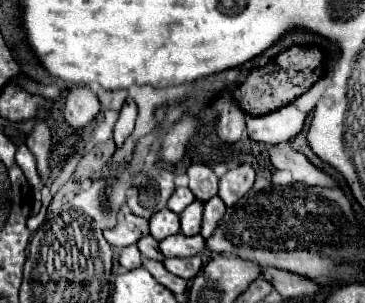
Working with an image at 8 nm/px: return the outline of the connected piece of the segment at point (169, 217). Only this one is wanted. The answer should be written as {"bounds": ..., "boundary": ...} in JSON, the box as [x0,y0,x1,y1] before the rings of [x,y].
{"bounds":[149,209,179,241],"boundary":[[[161,209],[149,219],[149,223],[151,223],[151,235],[157,237],[157,241],[163,241],[165,237],[179,233],[179,215],[173,213],[171,209]]]}

